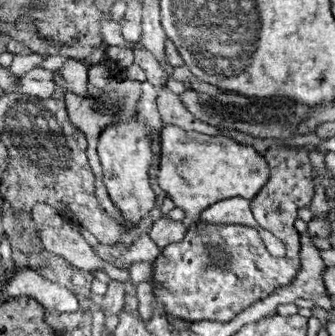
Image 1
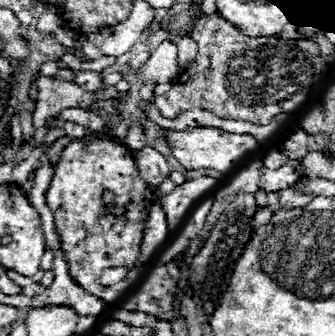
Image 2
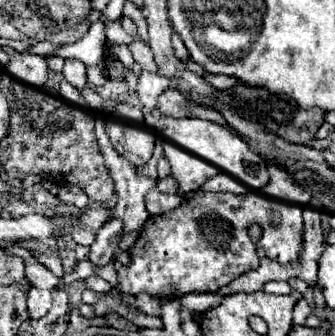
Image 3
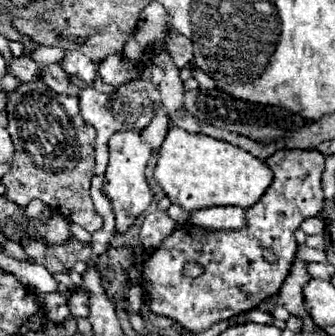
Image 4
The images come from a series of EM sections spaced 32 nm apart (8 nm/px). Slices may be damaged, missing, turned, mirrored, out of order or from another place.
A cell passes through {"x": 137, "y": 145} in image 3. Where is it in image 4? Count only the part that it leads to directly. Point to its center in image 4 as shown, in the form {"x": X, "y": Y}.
{"x": 125, "y": 185}

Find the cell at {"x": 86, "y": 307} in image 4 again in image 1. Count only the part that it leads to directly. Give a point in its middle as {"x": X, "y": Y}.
{"x": 113, "y": 302}

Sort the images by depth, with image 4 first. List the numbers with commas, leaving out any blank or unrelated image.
4, 2, 1, 3

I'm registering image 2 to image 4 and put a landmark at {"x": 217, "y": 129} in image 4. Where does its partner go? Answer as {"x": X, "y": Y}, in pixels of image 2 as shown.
{"x": 214, "y": 220}

